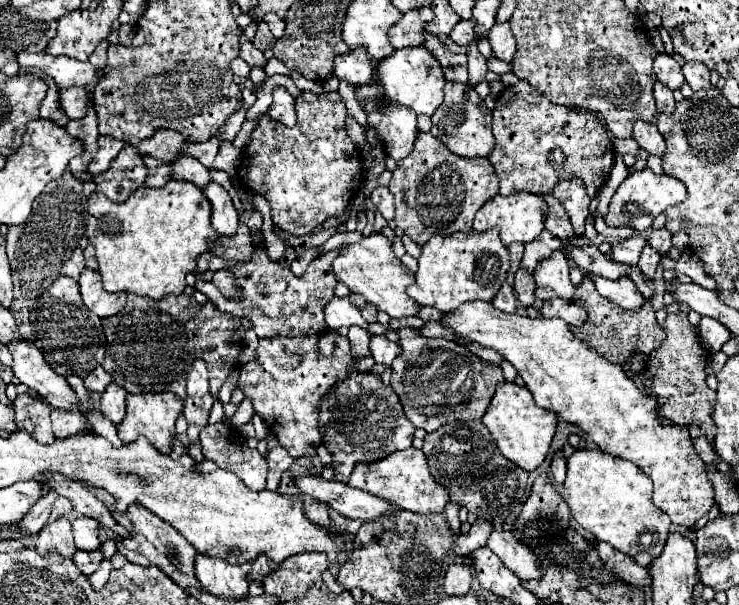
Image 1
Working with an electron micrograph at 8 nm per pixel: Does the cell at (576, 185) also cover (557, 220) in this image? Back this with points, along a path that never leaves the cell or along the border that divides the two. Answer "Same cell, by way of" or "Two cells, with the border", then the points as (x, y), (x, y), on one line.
Two cells, with the border (552, 193), (565, 208), (569, 223), (572, 223), (575, 237)

